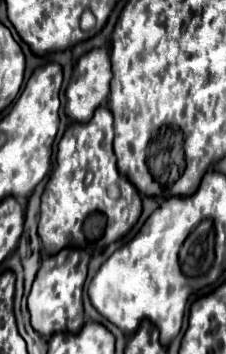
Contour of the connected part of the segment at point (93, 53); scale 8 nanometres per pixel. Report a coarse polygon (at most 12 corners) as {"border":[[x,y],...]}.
{"border":[[94,48],[74,66],[66,114],[88,122],[110,94],[110,56]]}

